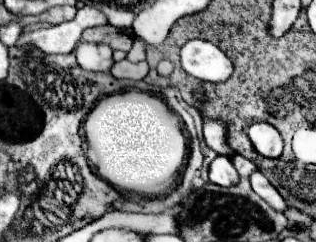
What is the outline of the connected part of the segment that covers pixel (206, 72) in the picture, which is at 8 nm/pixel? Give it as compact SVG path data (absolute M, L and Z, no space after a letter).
M190 40L187 48L182 49L182 69L196 79L220 83L232 75L232 61L206 40Z

